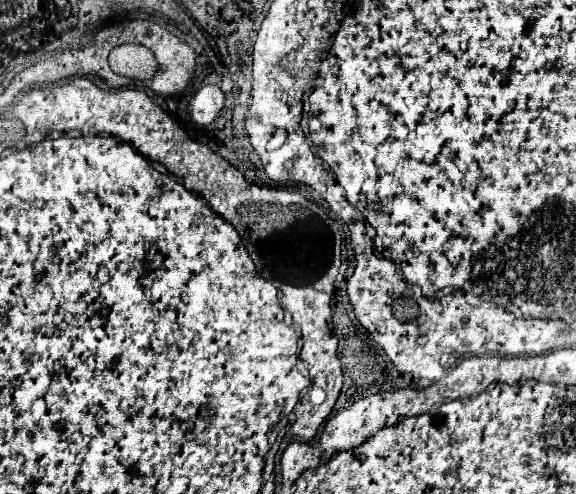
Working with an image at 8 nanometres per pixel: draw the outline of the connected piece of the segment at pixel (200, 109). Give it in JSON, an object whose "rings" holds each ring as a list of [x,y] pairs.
{"rings":[[[203,86],[193,96],[193,100],[189,104],[189,112],[197,124],[207,126],[207,124],[215,122],[223,104],[225,104],[225,96],[219,86]]]}

